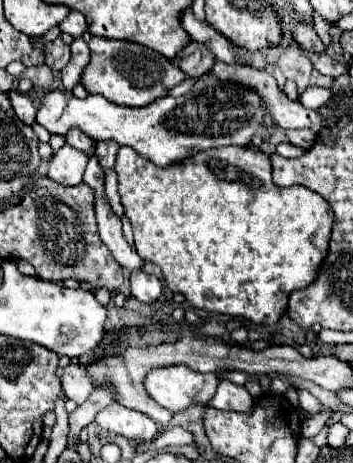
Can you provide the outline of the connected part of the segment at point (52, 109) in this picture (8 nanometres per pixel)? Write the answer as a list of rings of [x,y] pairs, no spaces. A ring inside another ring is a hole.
[[[206,72],[194,84],[194,88],[180,96],[164,96],[142,108],[118,106],[102,96],[76,98],[60,90],[52,90],[42,98],[40,126],[50,134],[64,136],[70,128],[78,126],[92,140],[116,140],[122,146],[134,148],[138,154],[150,158],[156,166],[172,166],[190,158],[202,150],[218,146],[248,146],[264,124],[264,104],[256,90],[228,80],[222,82],[214,74]]]

